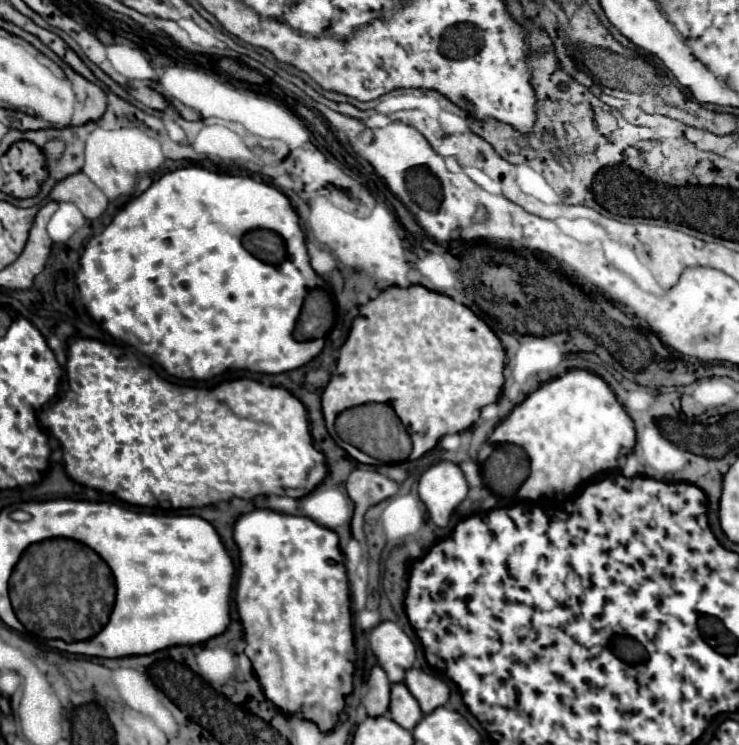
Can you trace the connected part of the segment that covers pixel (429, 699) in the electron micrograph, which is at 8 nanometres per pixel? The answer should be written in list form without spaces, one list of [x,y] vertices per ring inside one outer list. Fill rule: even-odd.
[[[410,668],[410,672],[406,672],[404,684],[412,692],[412,696],[418,700],[424,714],[442,706],[450,694],[450,688],[442,678],[436,678],[420,668]]]

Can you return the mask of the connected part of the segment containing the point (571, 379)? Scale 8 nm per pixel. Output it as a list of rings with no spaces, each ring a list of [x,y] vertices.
[[[568,370],[564,376],[548,380],[536,392],[528,394],[510,416],[496,426],[490,444],[522,444],[530,460],[530,476],[517,496],[528,500],[558,498],[564,500],[594,474],[616,470],[624,448],[631,452],[636,444],[632,418],[618,404],[610,386],[594,372]]]

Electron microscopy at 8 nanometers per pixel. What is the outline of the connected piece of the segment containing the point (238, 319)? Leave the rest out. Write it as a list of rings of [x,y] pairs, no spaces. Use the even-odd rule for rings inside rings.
[[[192,164],[180,170],[174,170],[174,172],[168,172],[164,174],[160,180],[156,180],[144,194],[140,194],[138,198],[134,198],[126,205],[124,205],[116,216],[112,220],[112,224],[98,236],[90,238],[86,248],[84,248],[84,254],[80,258],[80,270],[76,274],[76,286],[80,290],[80,296],[82,302],[87,311],[90,312],[90,316],[110,336],[114,336],[116,340],[120,342],[126,342],[126,344],[132,344],[129,348],[133,348],[133,353],[137,353],[137,359],[139,359],[139,350],[148,354],[152,360],[154,360],[154,354],[156,354],[156,362],[172,376],[176,378],[182,378],[182,380],[212,380],[220,374],[224,374],[226,370],[250,370],[250,372],[262,372],[262,374],[280,374],[280,372],[288,372],[288,370],[294,370],[294,368],[300,368],[304,366],[308,360],[312,360],[314,356],[318,356],[318,352],[322,350],[324,346],[324,340],[310,340],[310,342],[296,342],[292,332],[294,332],[294,322],[300,314],[300,308],[302,308],[302,302],[304,302],[304,296],[308,290],[320,286],[322,280],[316,276],[316,272],[312,270],[310,262],[308,262],[308,251],[306,247],[305,234],[302,234],[300,230],[300,224],[298,224],[298,216],[294,212],[294,208],[290,206],[288,198],[268,186],[268,184],[262,184],[262,182],[256,182],[252,178],[242,178],[240,175],[227,175],[222,173],[210,172],[201,166]],[[256,228],[263,228],[278,232],[284,242],[286,242],[286,252],[288,252],[288,262],[280,264],[278,268],[276,266],[268,266],[268,264],[262,264],[260,260],[256,260],[244,246],[242,246],[242,236],[250,230]]]

